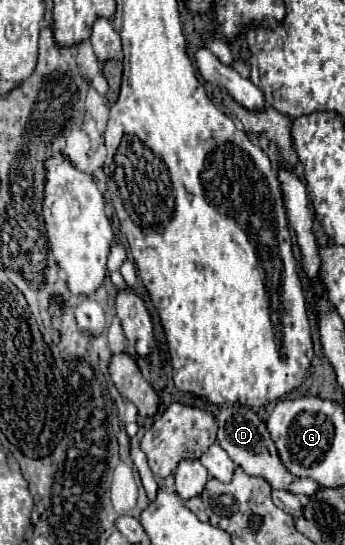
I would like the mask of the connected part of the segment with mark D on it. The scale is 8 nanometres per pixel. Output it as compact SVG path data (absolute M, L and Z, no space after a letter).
M241 404L221 406L217 420L219 420L219 434L217 434L219 446L247 474L267 480L271 484L271 488L275 488L275 490L287 490L287 492L297 494L297 496L313 496L321 490L321 486L315 484L315 480L291 476L291 472L287 472L287 468L283 468L283 462L279 460L279 452L275 448L275 442L271 440L271 434L267 432L265 422L259 420L259 416L251 408L241 406Z

